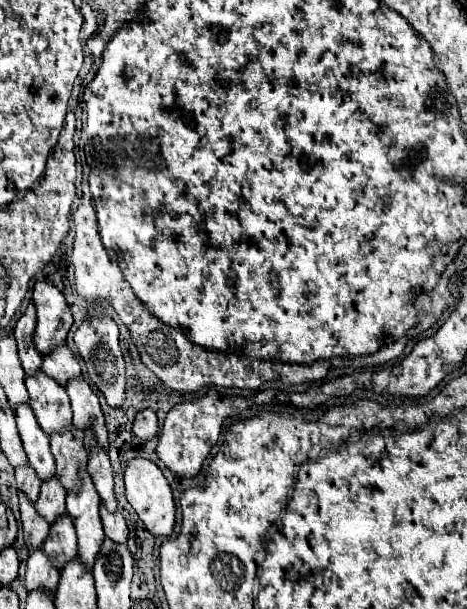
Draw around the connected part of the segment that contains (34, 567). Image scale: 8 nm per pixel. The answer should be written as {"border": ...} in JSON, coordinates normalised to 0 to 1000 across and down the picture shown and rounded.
{"border":[[[69,901],[56,928],[56,967],[69,970],[73,964],[99,964],[99,970],[116,974],[116,964],[124,964],[128,934],[111,928],[94,901]]]}

